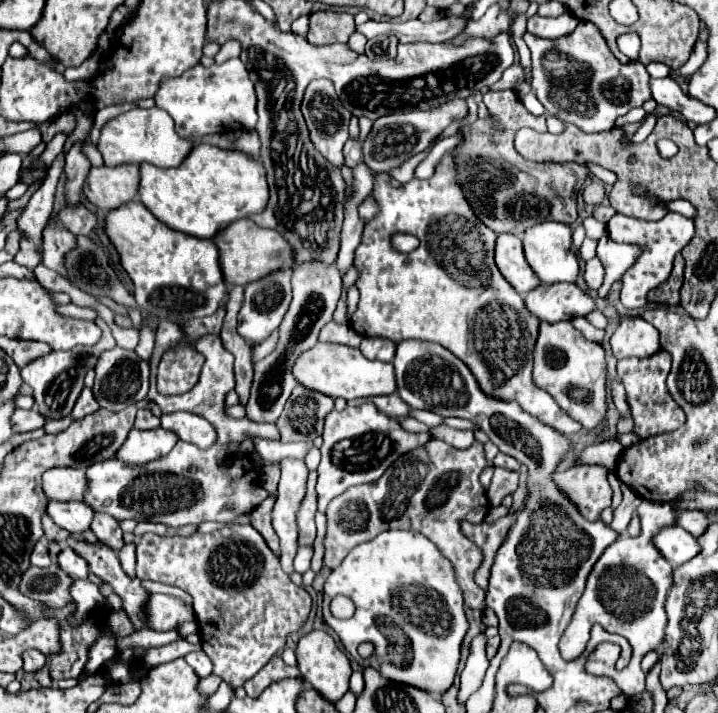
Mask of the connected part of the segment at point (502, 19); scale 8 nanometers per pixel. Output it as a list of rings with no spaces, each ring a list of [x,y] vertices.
[[[492,4],[480,20],[470,22],[470,24],[466,26],[466,30],[464,30],[458,38],[454,38],[452,42],[454,42],[454,44],[462,44],[462,40],[466,40],[466,38],[470,38],[470,36],[482,36],[482,38],[490,40],[490,38],[494,38],[498,32],[508,30],[508,26],[510,26],[510,12],[502,12],[496,4]]]

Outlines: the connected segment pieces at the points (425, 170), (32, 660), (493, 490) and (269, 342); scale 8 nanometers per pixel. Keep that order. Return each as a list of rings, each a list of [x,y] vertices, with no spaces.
[[[458,134],[437,142],[428,156],[416,167],[414,175],[418,179],[428,179],[433,176],[435,167],[447,150],[454,148],[458,142]]]
[[[38,650],[26,652],[24,654],[24,672],[38,672],[46,664],[46,656],[40,654]]]
[[[494,468],[494,478],[488,488],[488,500],[492,506],[500,506],[502,498],[518,488],[518,472]]]
[[[274,330],[264,342],[260,342],[260,344],[254,348],[254,352],[252,352],[252,360],[258,362],[258,360],[266,358],[266,356],[276,348],[276,342],[278,342],[278,330]]]

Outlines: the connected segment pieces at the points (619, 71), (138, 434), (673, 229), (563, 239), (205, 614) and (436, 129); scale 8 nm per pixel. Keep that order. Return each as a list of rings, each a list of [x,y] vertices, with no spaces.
[[[580,22],[576,26],[574,32],[558,38],[558,40],[544,40],[538,38],[530,32],[524,34],[524,42],[528,44],[530,52],[532,52],[532,90],[536,92],[538,100],[544,104],[544,108],[554,114],[556,118],[560,118],[566,124],[574,124],[578,126],[582,132],[604,132],[610,130],[610,126],[614,126],[618,116],[624,116],[628,110],[642,106],[646,100],[650,100],[650,76],[646,72],[646,68],[638,62],[630,62],[630,64],[620,64],[614,54],[608,50],[606,40],[602,38],[602,34],[598,32],[598,28],[594,28],[594,24],[590,22]]]
[[[162,426],[154,430],[130,430],[126,444],[118,450],[118,458],[128,464],[146,464],[166,456],[176,442],[178,436]]]
[[[668,212],[662,220],[656,220],[656,222],[616,214],[608,222],[608,234],[614,242],[630,242],[630,244],[644,246],[644,254],[640,256],[640,260],[628,272],[624,272],[622,290],[620,290],[620,302],[626,308],[644,308],[646,294],[670,276],[674,256],[690,242],[690,238],[694,234],[694,222],[682,214],[676,214],[676,212]]]
[[[542,222],[532,228],[528,228],[522,236],[524,244],[524,256],[532,272],[546,284],[556,284],[556,282],[576,282],[576,276],[580,272],[578,258],[572,254],[572,228],[566,224],[558,222]]]
[[[230,524],[212,534],[196,532],[192,536],[142,534],[136,540],[136,558],[136,576],[140,580],[166,582],[186,590],[194,598],[202,648],[214,664],[214,674],[234,688],[244,686],[274,654],[284,650],[288,634],[296,632],[310,614],[310,594],[282,572],[278,558],[266,548],[266,542],[262,542],[262,536],[250,524]]]
[[[450,100],[446,104],[440,104],[438,108],[426,110],[426,112],[406,112],[406,114],[390,114],[390,116],[380,116],[374,124],[370,134],[364,140],[362,152],[364,152],[364,162],[372,172],[390,172],[392,168],[402,166],[408,158],[414,154],[422,152],[428,148],[430,140],[442,134],[442,130],[458,118],[464,118],[468,114],[466,100]]]

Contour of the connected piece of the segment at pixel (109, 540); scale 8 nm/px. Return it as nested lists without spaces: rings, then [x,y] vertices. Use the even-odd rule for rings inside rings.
[[[96,512],[94,518],[92,518],[90,528],[110,548],[114,548],[114,550],[122,548],[122,544],[124,544],[124,540],[122,540],[122,528],[120,528],[120,522],[114,520],[112,516],[108,516],[104,512]]]

